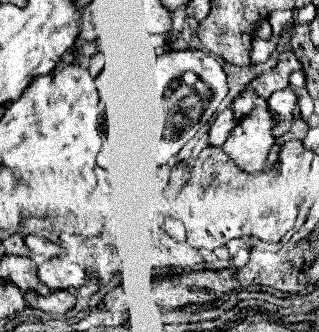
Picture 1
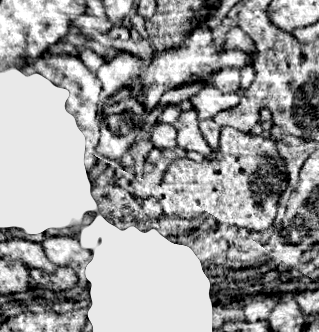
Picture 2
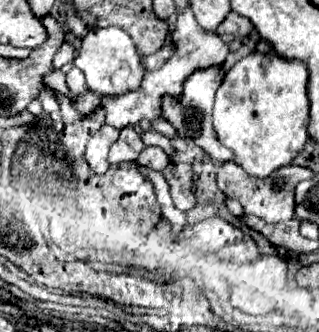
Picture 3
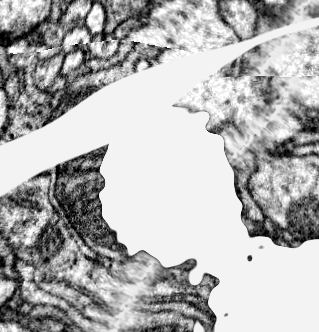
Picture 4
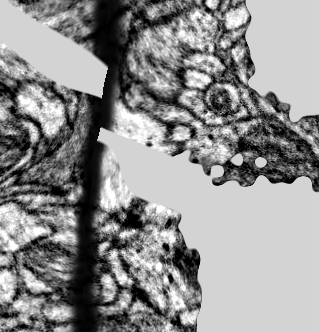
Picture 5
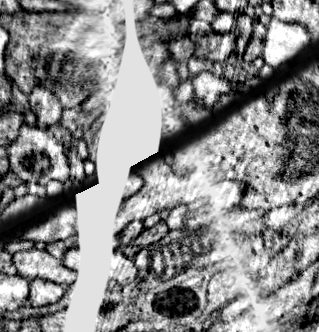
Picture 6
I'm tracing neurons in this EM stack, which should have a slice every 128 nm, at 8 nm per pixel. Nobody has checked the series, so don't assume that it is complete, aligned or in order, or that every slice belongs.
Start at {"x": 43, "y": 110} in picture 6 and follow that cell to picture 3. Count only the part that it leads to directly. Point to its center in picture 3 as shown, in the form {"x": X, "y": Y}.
{"x": 210, "y": 9}

